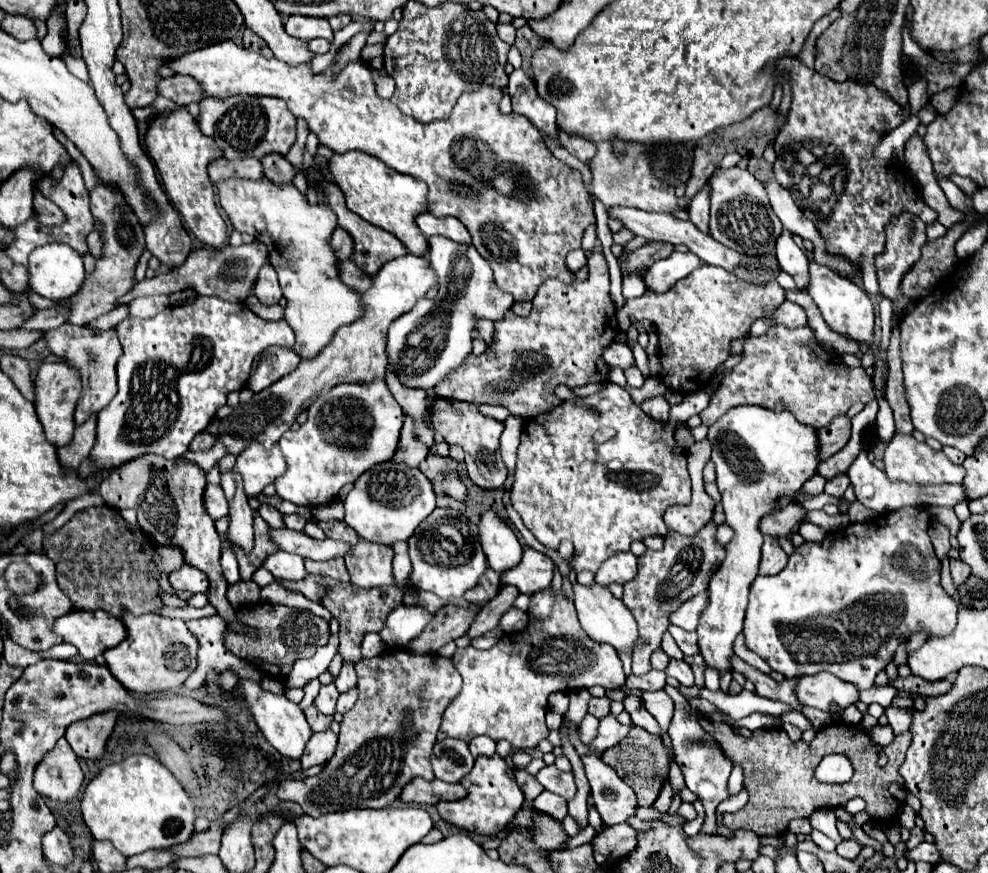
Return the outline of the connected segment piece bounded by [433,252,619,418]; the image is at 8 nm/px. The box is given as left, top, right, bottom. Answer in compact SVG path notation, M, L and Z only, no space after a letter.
M593 252L587 260L587 266L589 266L587 280L577 280L575 276L571 284L563 284L561 280L555 278L545 280L545 284L539 286L535 294L531 314L527 318L519 318L509 310L503 322L495 324L493 344L481 356L471 354L467 362L459 370L449 374L441 384L437 384L433 392L443 398L447 396L449 400L461 400L473 404L499 404L505 406L515 416L535 418L557 406L557 398L553 394L553 388L557 384L575 388L595 382L607 382L609 366L603 360L603 348L615 342L619 334L619 324L615 314L605 312L607 310L605 306L615 306L609 294L609 270L605 256Z

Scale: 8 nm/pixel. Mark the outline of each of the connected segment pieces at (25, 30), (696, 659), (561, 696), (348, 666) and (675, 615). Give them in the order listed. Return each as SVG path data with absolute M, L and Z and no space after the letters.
M5 16L5 20L1 22L1 28L21 42L37 38L37 28L27 16Z
M691 656L691 658L683 658L683 660L691 666L691 670L695 674L695 684L699 688L703 688L703 672L705 672L705 660L703 660L703 656Z
M559 692L559 694L551 694L549 696L549 708L557 714L565 714L567 708L569 708L569 696L565 692Z
M345 662L343 664L343 668L341 668L335 684L337 684L339 692L347 692L349 688L353 688L357 684L357 680L355 680L355 664L353 662Z
M707 592L697 594L691 600L687 600L685 604L681 604L681 608L671 612L669 622L683 628L683 630L695 630L699 624L699 616L701 616L705 606L707 606Z

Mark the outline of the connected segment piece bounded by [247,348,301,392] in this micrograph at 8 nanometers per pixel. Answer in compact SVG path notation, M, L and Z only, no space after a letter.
M267 348L267 352L261 352L247 386L253 392L261 392L263 388L269 388L273 382L289 374L299 362L301 356L297 356L293 348Z

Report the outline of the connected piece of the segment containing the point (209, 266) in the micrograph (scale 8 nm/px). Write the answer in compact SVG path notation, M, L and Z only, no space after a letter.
M253 240L251 244L243 244L239 248L233 248L229 244L221 250L199 248L199 250L191 252L179 268L169 270L165 274L157 274L155 278L145 278L139 284L135 284L135 288L127 296L119 298L119 304L129 304L131 300L135 300L139 296L173 294L173 292L179 292L185 288L193 288L205 296L217 296L225 302L243 302L245 296L249 294L249 290L253 288L257 272L263 264L267 264L267 246L257 240Z

